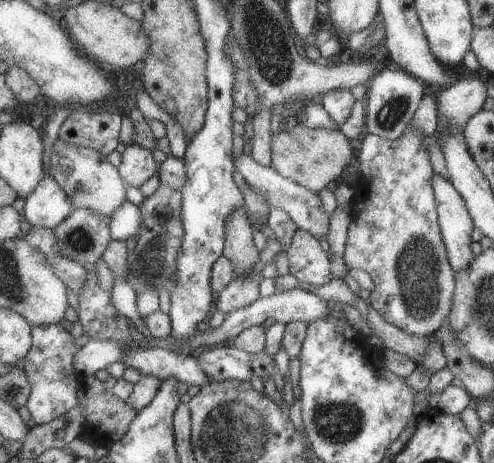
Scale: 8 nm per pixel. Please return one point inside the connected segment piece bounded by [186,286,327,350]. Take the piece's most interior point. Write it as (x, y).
(299, 304)

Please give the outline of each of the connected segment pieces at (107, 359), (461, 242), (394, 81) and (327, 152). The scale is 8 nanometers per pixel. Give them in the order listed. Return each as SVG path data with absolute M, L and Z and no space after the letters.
M89 339L78 348L74 355L73 367L80 375L94 375L101 368L120 361L127 347L122 347L109 340Z
M434 175L432 182L439 225L450 264L456 273L464 271L475 259L470 248L474 221L466 208L465 200L450 181Z
M385 63L384 68L372 77L367 89L366 126L368 126L368 132L387 141L399 139L405 133L407 126L411 124L414 113L418 110L424 96L423 82L402 68Z
M299 123L290 131L271 135L271 167L283 177L299 183L304 188L317 193L330 182L338 180L340 174L347 170L352 158L350 139L340 130L311 129Z

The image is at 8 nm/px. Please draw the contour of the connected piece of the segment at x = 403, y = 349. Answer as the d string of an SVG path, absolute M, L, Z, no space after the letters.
M370 306L369 314L365 316L372 333L382 338L385 348L409 356L416 364L421 362L425 355L426 338L418 335L411 335L405 330L387 323L378 311Z

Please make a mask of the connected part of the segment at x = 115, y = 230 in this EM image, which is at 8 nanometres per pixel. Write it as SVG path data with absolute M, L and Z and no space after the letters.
M126 200L108 217L111 238L126 241L130 236L140 236L142 217L139 206Z

